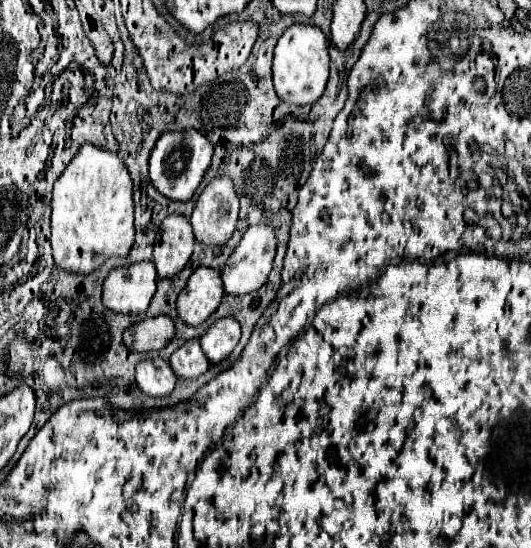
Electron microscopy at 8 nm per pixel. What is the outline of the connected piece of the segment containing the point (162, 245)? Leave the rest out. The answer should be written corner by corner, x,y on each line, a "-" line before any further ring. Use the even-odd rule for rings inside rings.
168,215
156,237
154,245
154,267
160,279
178,275
194,251
192,225
182,215

